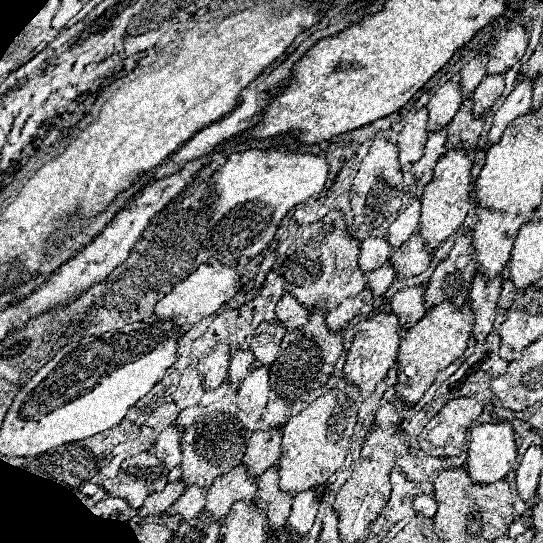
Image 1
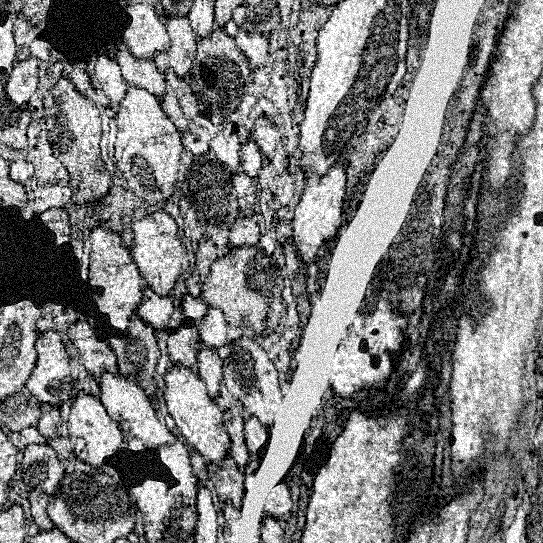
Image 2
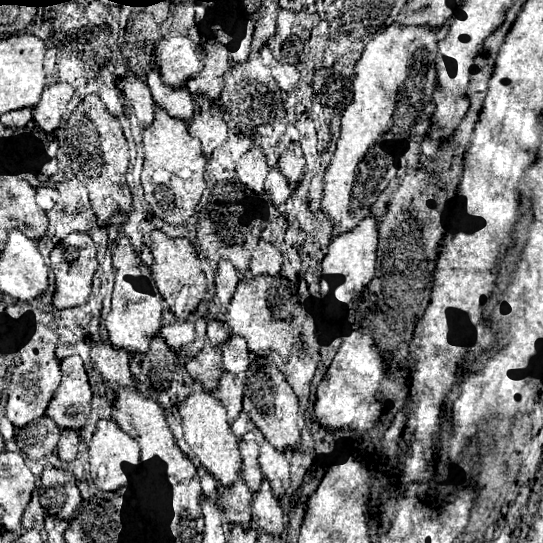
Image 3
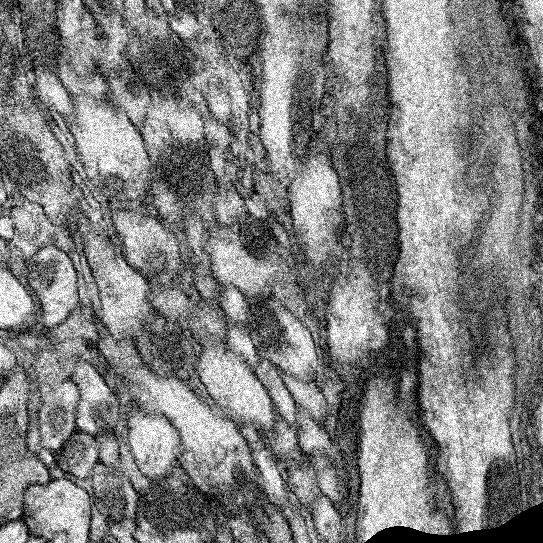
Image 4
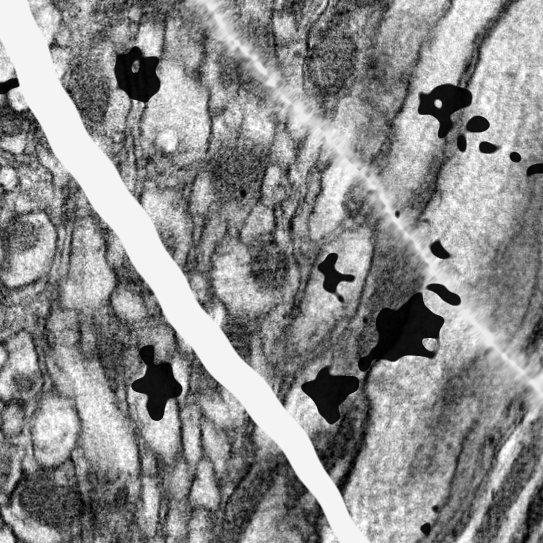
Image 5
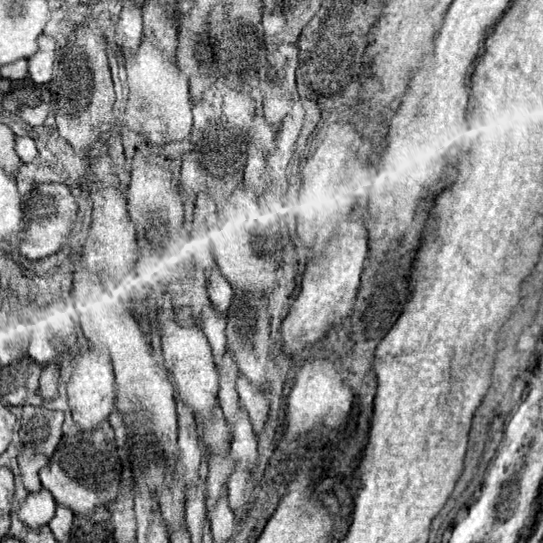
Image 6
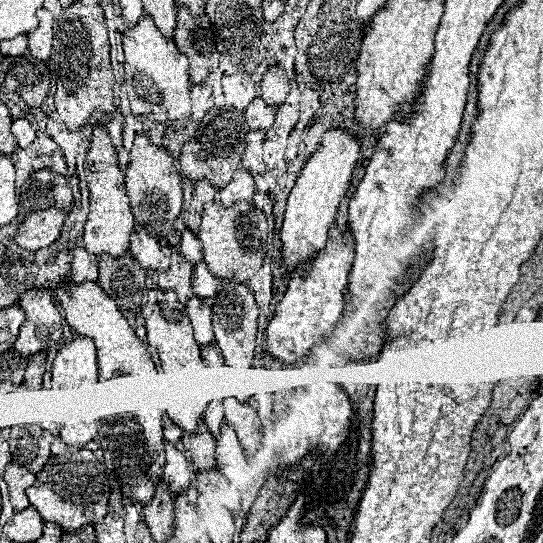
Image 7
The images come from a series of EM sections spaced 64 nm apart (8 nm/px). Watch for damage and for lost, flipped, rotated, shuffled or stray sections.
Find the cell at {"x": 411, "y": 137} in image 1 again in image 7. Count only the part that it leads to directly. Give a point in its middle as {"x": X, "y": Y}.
{"x": 248, "y": 427}

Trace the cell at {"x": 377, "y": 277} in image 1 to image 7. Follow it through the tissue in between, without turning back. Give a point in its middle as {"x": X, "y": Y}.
{"x": 191, "y": 247}

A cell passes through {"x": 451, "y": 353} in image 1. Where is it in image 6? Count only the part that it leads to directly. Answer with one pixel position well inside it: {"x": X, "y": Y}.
{"x": 112, "y": 246}

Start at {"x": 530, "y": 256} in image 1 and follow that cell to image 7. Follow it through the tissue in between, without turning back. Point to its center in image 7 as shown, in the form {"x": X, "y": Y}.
{"x": 75, "y": 372}

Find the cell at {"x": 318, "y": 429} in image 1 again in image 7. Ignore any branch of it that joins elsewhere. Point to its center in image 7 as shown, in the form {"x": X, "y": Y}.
{"x": 157, "y": 74}

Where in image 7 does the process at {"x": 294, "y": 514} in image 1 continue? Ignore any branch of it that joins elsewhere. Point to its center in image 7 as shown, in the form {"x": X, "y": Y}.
{"x": 131, "y": 8}

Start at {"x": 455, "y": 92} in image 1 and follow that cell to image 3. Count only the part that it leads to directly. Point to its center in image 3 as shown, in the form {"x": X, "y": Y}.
{"x": 267, "y": 512}

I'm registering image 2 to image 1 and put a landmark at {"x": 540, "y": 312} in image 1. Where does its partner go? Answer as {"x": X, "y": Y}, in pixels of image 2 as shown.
{"x": 48, "y": 391}

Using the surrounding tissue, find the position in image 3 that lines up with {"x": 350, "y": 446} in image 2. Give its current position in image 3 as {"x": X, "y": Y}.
{"x": 339, "y": 471}

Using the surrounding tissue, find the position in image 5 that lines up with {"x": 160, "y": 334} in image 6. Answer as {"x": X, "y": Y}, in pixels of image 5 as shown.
{"x": 124, "y": 370}

